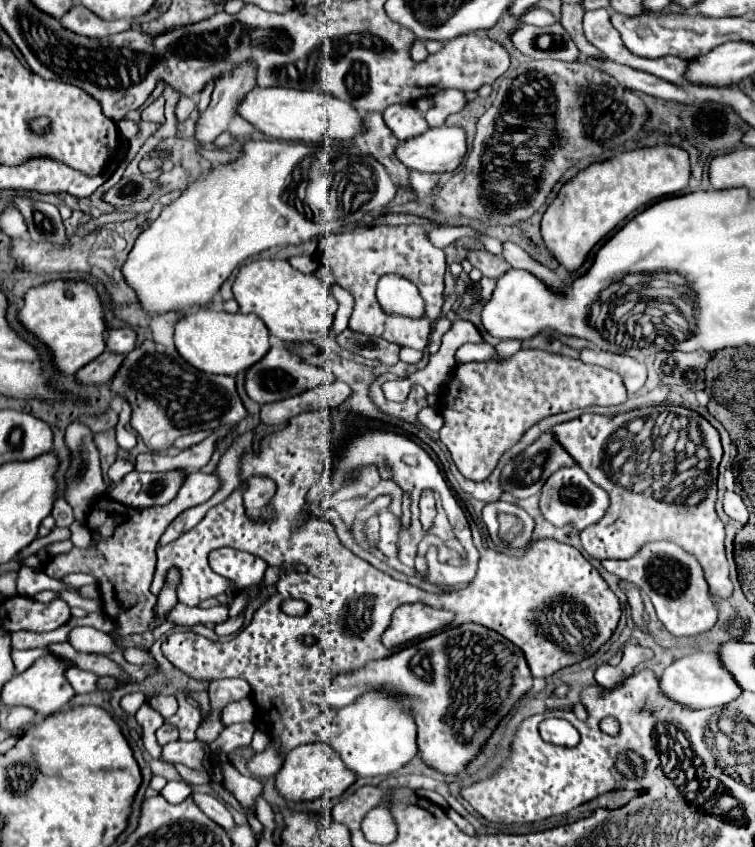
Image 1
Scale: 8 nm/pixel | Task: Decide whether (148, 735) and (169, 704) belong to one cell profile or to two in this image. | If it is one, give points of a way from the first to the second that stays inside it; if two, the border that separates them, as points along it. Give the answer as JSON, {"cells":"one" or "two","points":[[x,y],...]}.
{"cells":"two","points":[[150,698],[149,703],[151,704],[151,706],[153,706],[153,708],[155,708],[155,710],[157,710],[163,716],[164,720],[166,720]]}

